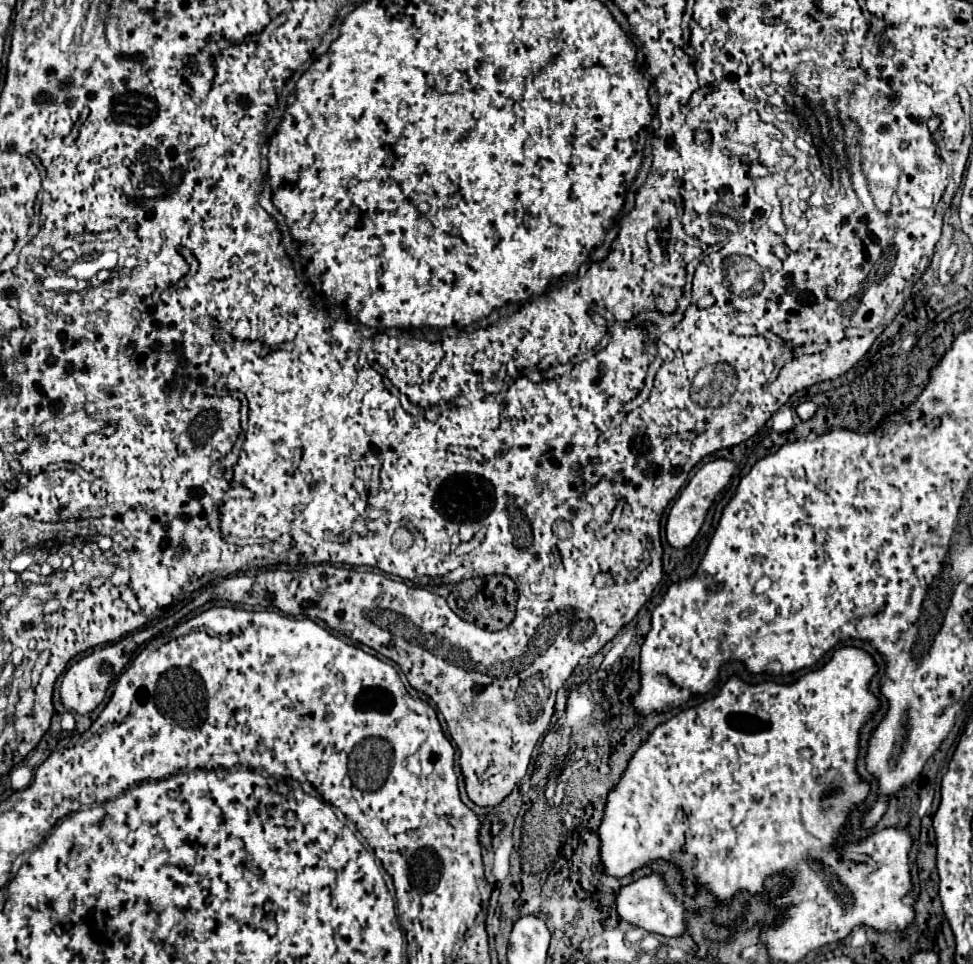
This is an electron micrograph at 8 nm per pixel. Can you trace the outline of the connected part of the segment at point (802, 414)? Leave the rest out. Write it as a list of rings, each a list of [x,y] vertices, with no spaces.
[[[810,400],[802,402],[796,408],[796,413],[800,419],[802,419],[802,421],[808,421],[808,419],[812,419],[816,411],[818,411],[818,405]]]

